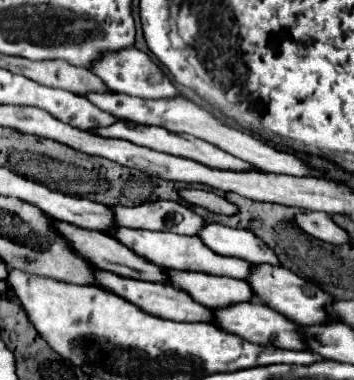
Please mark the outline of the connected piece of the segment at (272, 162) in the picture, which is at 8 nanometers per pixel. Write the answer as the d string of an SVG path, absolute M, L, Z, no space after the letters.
M95 92L87 94L87 98L95 106L99 106L101 110L105 110L105 112L117 116L117 118L123 118L123 120L129 120L129 122L135 122L135 124L159 126L159 128L165 128L169 132L191 134L195 138L201 138L201 140L205 140L209 144L219 146L221 150L225 150L225 152L229 152L229 154L249 162L249 164L255 164L263 172L275 172L275 174L287 174L287 176L305 176L305 178L307 176L311 176L311 178L323 178L325 176L321 170L311 168L309 164L305 164L295 154L275 150L275 148L267 146L265 142L261 142L259 138L255 138L253 134L243 132L239 128L227 126L225 122L215 118L211 112L203 110L201 106L197 106L191 100L185 100L185 98L175 98L175 100L143 100L143 98L135 98L135 96L127 96L127 94L95 94Z

